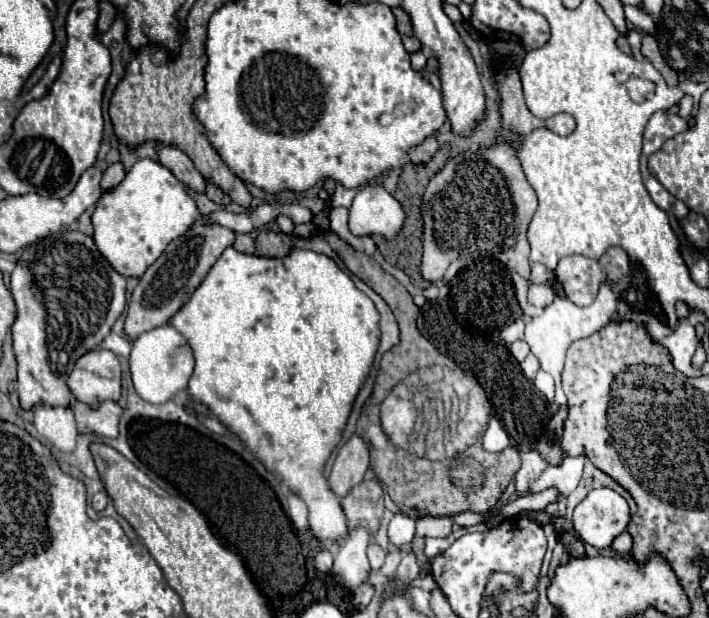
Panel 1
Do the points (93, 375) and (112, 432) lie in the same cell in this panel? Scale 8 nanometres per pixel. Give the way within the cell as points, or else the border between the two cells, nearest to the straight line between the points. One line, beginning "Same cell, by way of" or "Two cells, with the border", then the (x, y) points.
Two cells, with the border (74, 400), (86, 403), (93, 409), (98, 409), (101, 403), (108, 400), (119, 402)

